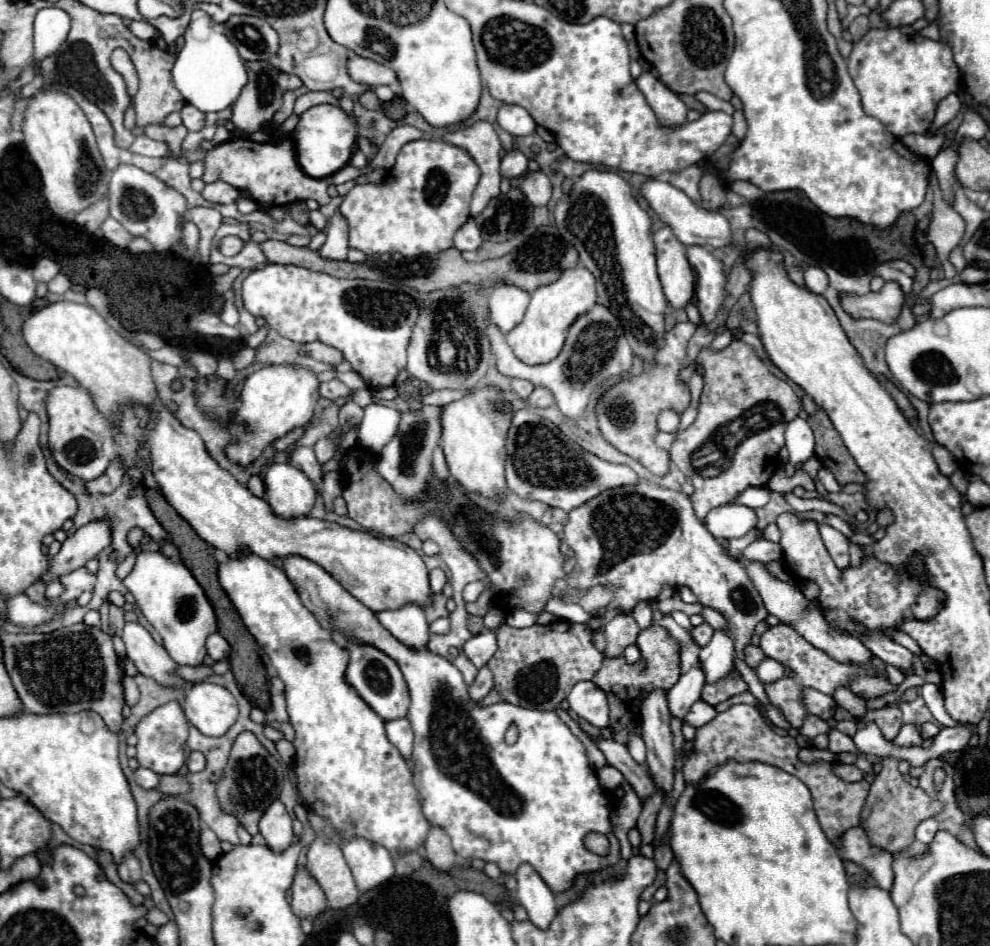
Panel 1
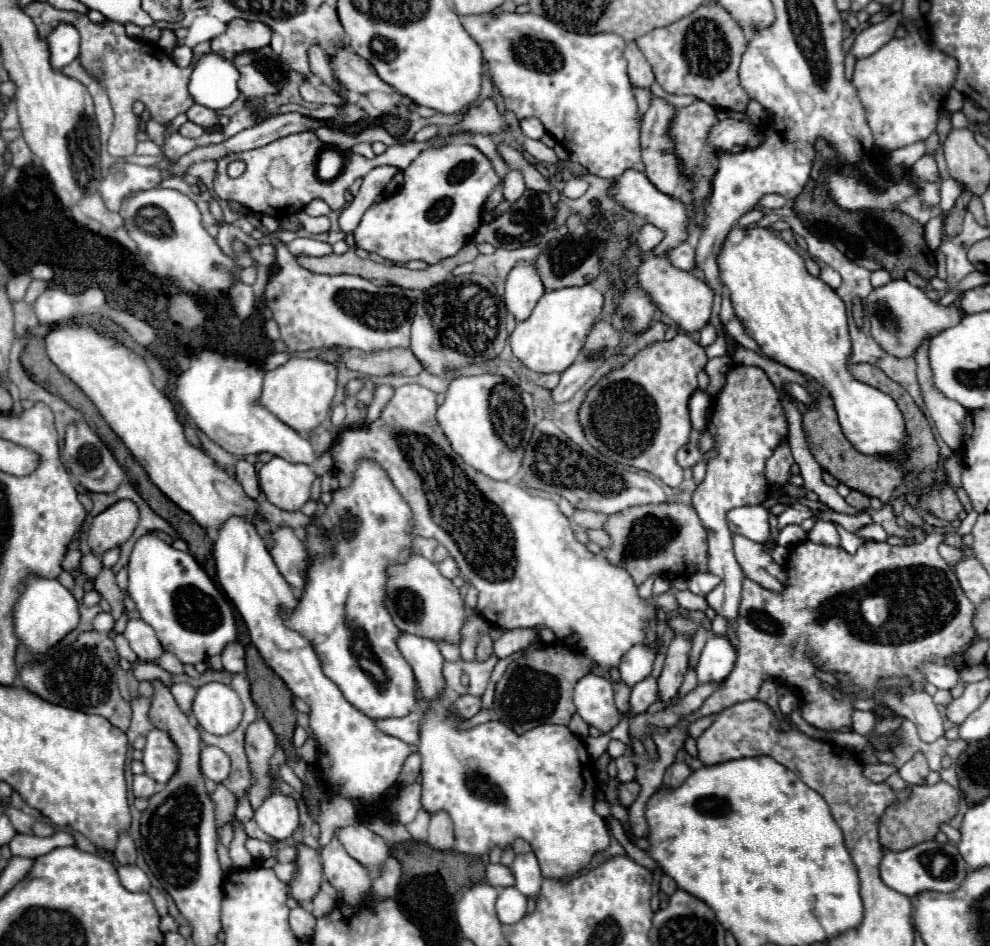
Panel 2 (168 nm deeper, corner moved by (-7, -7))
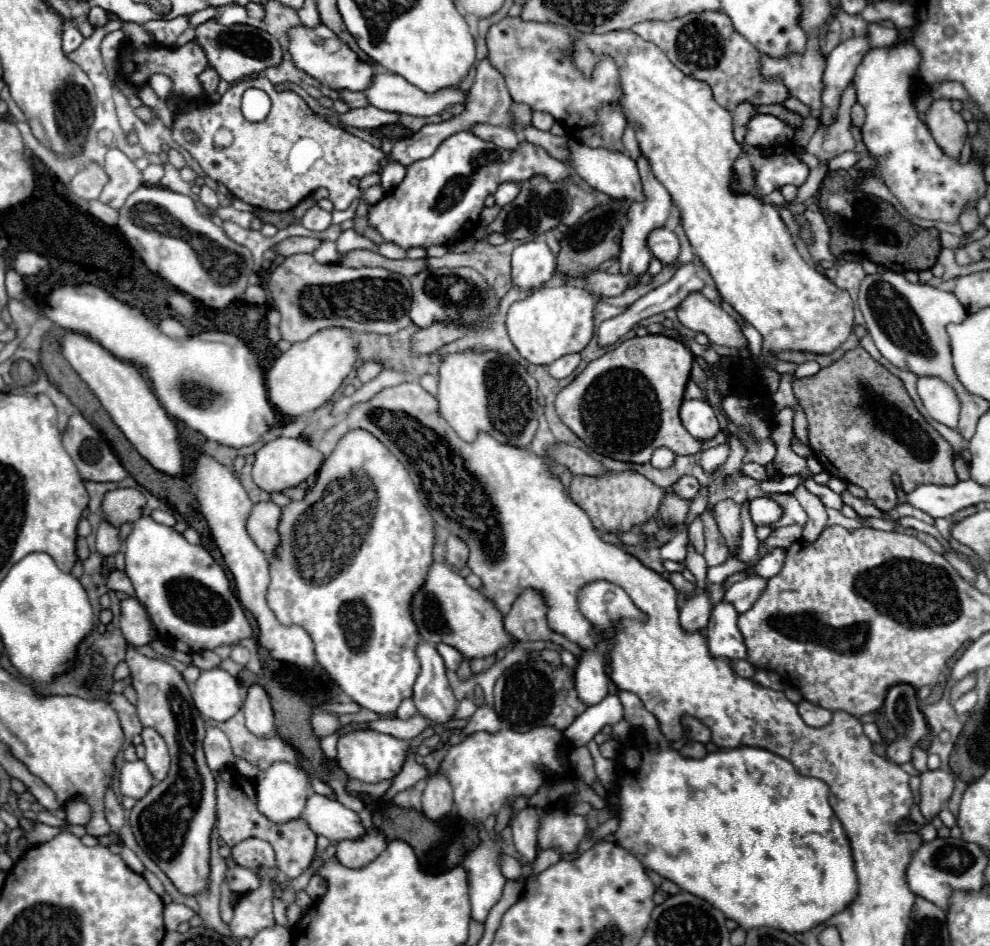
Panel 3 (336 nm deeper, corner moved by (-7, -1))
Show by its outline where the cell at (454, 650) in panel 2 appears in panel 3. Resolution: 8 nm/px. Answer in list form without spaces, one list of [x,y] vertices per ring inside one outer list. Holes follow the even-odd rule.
[[[438,643],[438,645],[436,645],[436,649],[438,649],[438,653],[442,655],[442,659],[444,659],[446,667],[448,667],[448,669],[452,669],[452,671],[456,671],[456,669],[458,669],[458,665],[460,665],[460,661],[462,661],[460,651],[456,651],[454,647],[450,647],[450,645],[446,645],[446,643]]]

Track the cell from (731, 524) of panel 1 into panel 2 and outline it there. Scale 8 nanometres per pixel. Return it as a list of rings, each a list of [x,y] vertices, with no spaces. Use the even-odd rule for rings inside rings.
[[[746,505],[740,509],[732,509],[728,513],[728,527],[732,533],[744,535],[756,543],[764,543],[770,537],[768,509],[764,505]]]

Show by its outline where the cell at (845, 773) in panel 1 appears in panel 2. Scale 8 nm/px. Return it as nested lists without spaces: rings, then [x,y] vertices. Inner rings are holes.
[[[876,763],[876,765],[864,765],[864,775],[876,783],[886,781],[892,773],[896,773],[896,767],[890,763]]]

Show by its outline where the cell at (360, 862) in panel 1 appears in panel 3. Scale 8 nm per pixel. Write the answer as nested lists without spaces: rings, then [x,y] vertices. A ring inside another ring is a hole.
[[[316,793],[308,797],[302,819],[312,827],[316,835],[324,835],[332,843],[342,839],[360,839],[368,833],[358,813]]]

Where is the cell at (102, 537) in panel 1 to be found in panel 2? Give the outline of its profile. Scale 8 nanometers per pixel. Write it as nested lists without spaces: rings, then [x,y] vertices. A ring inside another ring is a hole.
[[[116,501],[116,505],[110,505],[94,517],[88,533],[90,549],[94,553],[106,553],[108,549],[120,547],[136,529],[138,517],[140,513],[134,501]]]

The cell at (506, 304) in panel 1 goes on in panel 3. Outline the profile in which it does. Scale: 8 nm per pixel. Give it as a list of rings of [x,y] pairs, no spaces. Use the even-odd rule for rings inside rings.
[[[528,241],[512,253],[512,285],[520,291],[540,289],[556,271],[552,251],[544,241]]]

